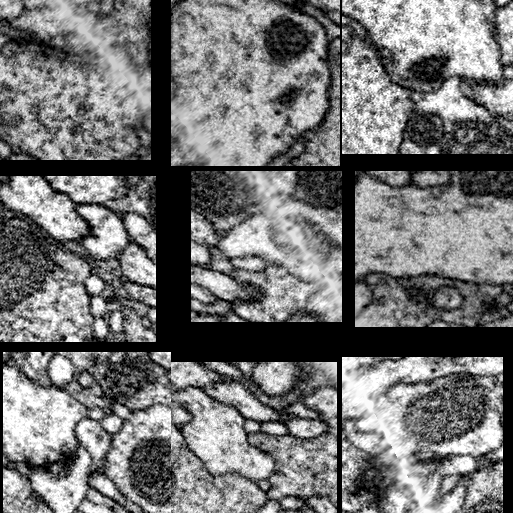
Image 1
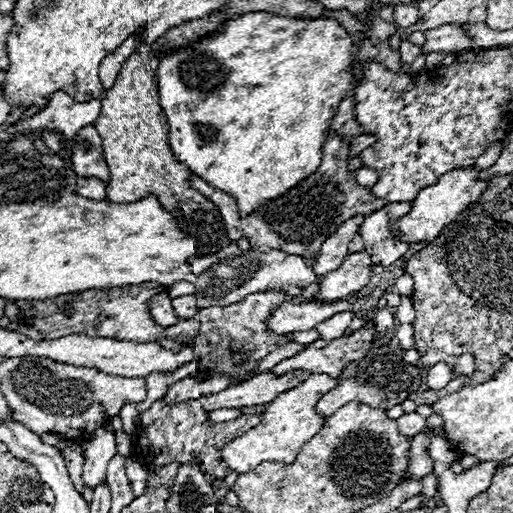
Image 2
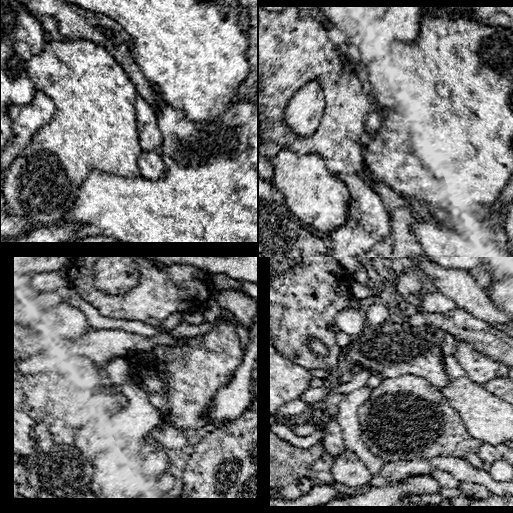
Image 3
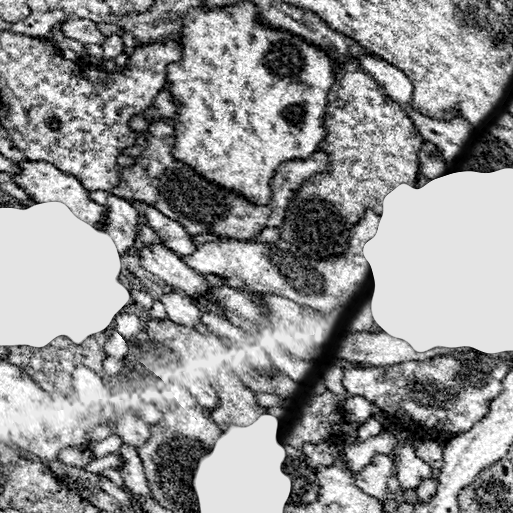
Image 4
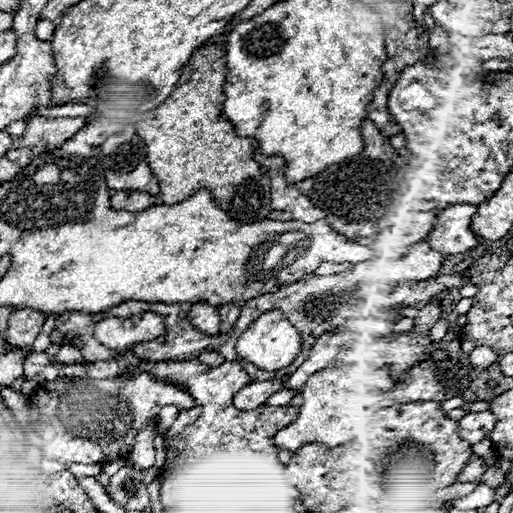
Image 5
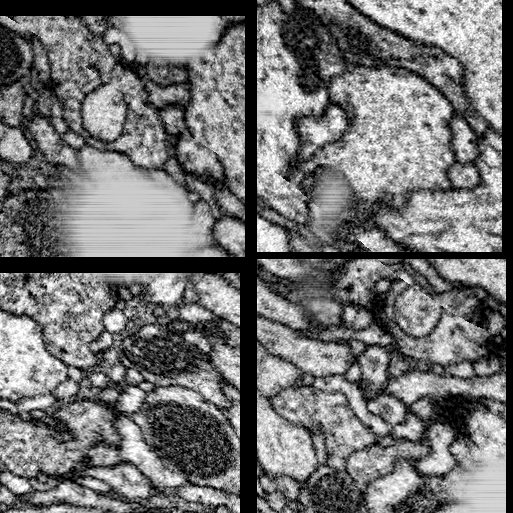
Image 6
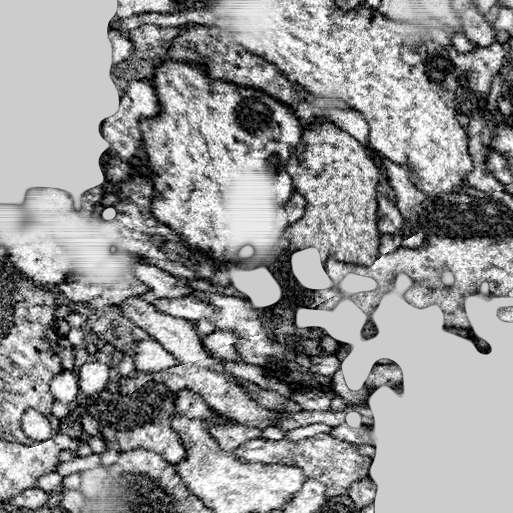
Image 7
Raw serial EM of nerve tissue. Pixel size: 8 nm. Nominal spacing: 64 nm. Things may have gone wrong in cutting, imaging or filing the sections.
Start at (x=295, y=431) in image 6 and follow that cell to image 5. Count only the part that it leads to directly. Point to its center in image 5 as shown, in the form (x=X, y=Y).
(x=336, y=400)

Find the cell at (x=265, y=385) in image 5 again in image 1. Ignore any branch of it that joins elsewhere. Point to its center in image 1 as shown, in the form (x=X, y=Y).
(x=302, y=429)

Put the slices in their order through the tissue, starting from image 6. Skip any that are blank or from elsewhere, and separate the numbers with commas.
6, 3, 7, 4, 2, 1, 5

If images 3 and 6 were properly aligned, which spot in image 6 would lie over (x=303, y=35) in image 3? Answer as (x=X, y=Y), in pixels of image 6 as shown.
(x=75, y=31)

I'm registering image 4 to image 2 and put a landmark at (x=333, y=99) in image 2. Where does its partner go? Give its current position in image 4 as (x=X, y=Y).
(x=181, y=86)

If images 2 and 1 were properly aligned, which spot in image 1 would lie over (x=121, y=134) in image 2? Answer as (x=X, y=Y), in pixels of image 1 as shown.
(x=382, y=118)

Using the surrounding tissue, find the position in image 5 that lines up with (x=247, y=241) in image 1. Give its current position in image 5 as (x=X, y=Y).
(x=330, y=247)

